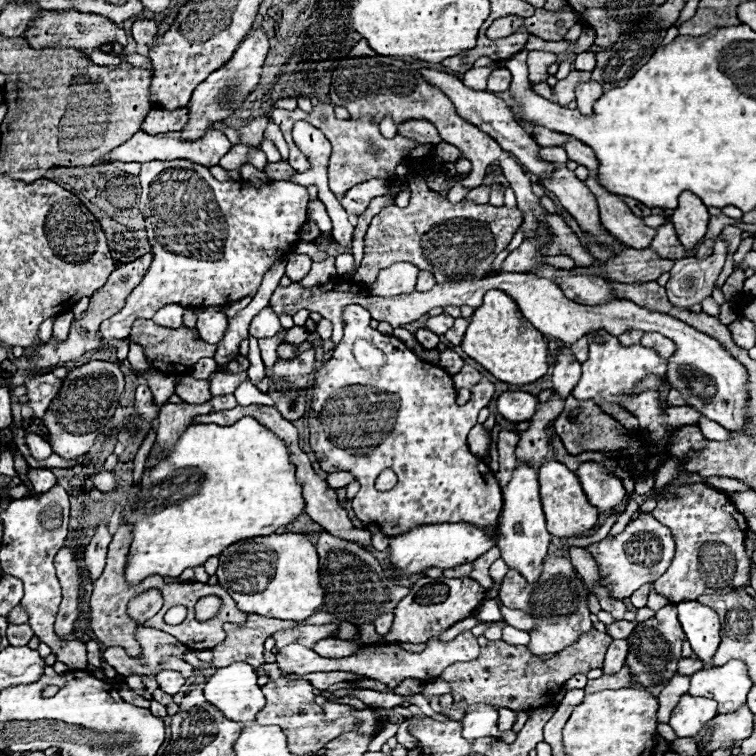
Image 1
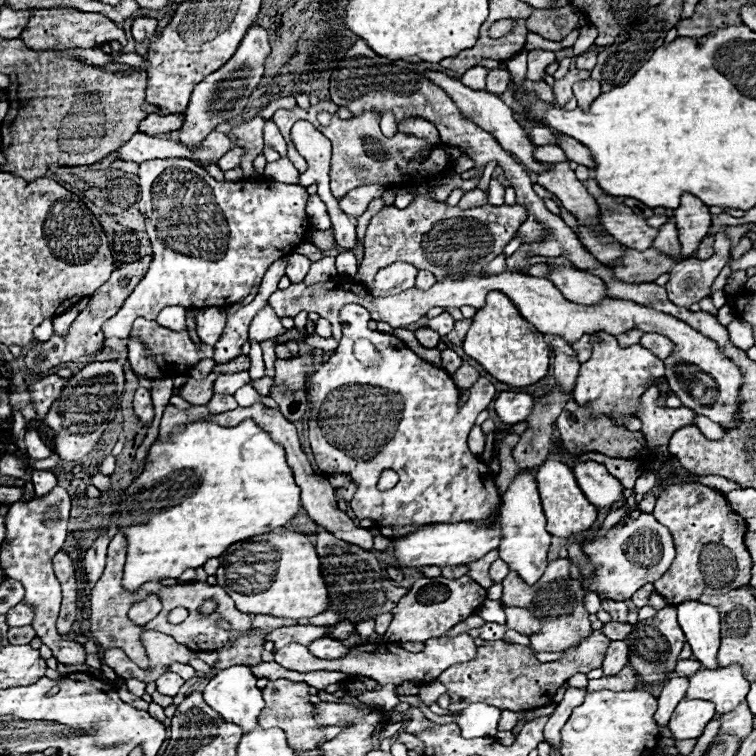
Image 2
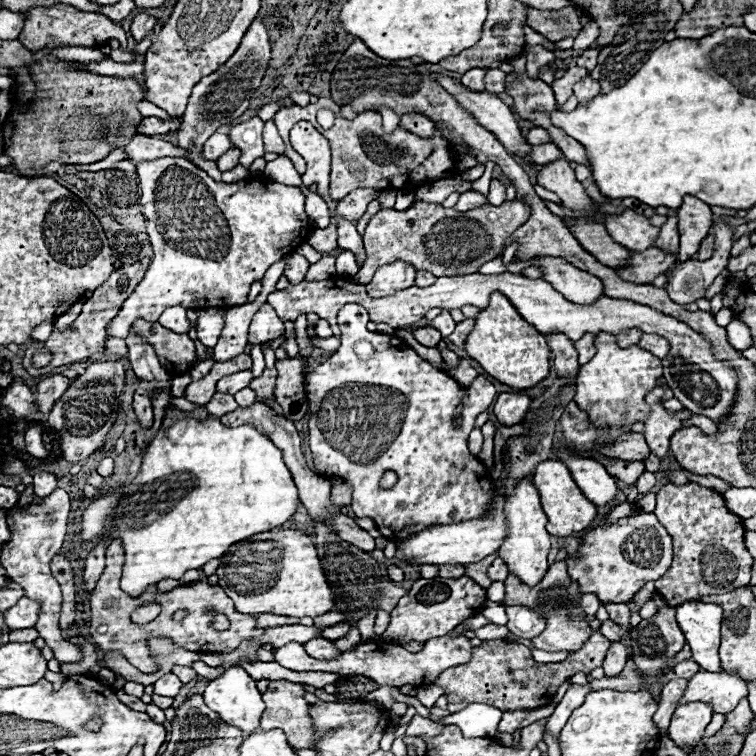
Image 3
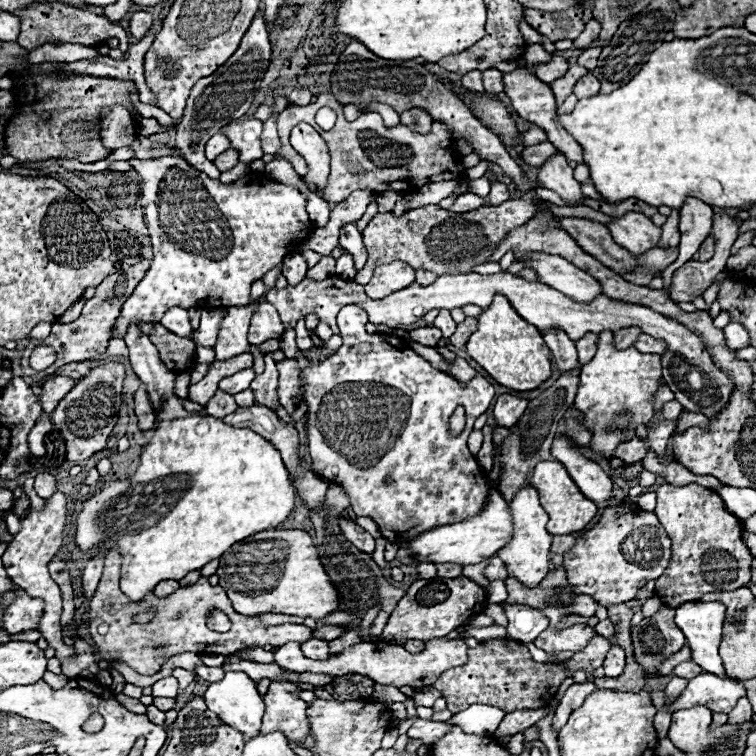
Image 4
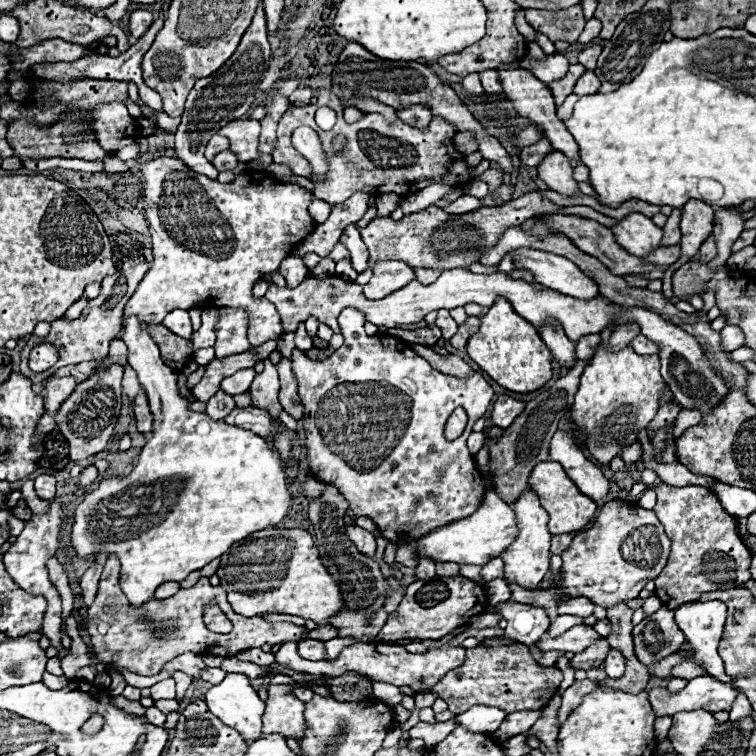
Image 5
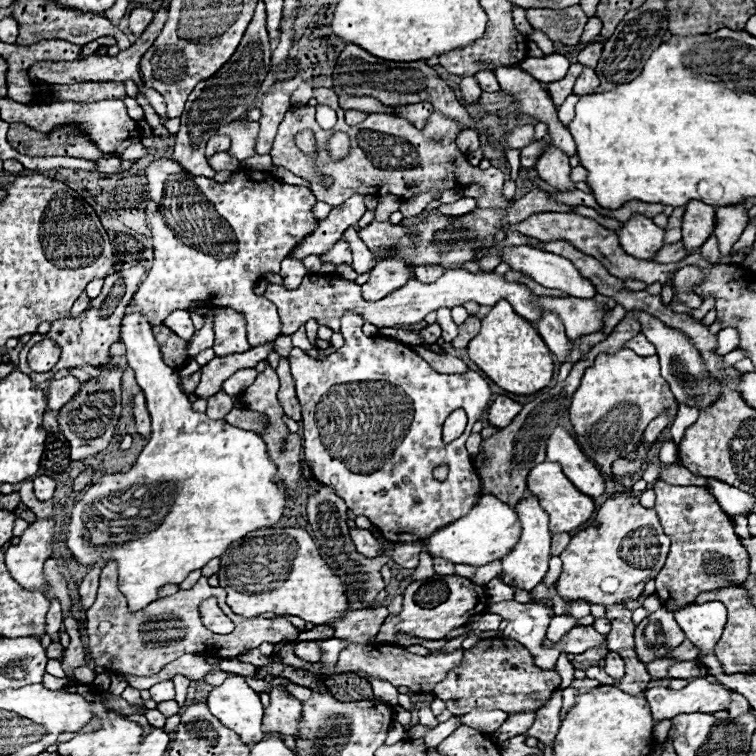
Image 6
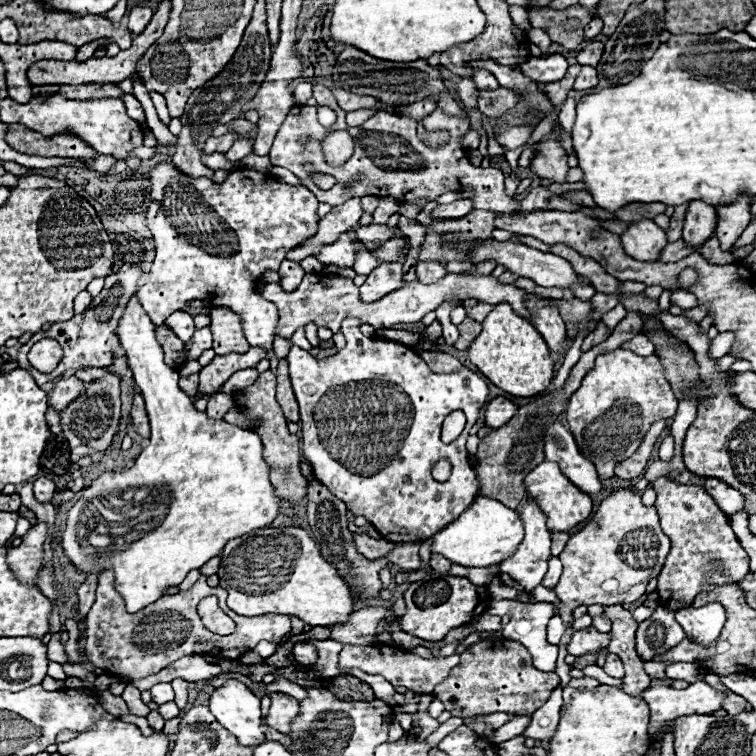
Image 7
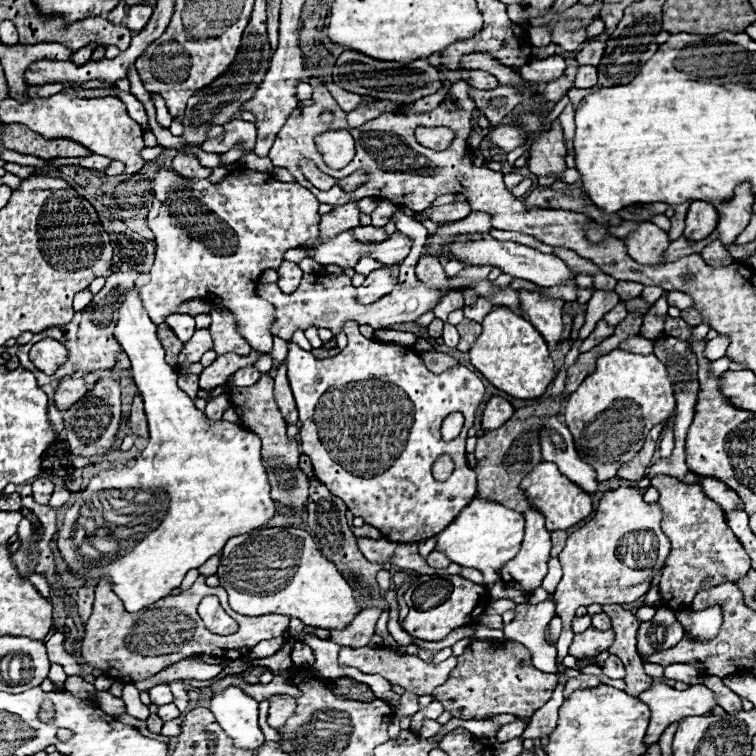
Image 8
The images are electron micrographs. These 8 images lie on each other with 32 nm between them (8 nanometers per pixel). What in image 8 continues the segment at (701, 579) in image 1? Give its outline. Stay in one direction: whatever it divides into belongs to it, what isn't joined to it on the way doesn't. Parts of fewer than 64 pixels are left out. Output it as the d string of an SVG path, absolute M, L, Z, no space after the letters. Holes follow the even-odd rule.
M656 474L650 486L660 492L658 504L662 506L662 530L672 540L672 550L660 578L660 596L670 610L688 608L698 590L708 590L724 580L738 580L750 570L750 556L740 540L728 528L724 510L710 500L700 486L684 484L672 476Z

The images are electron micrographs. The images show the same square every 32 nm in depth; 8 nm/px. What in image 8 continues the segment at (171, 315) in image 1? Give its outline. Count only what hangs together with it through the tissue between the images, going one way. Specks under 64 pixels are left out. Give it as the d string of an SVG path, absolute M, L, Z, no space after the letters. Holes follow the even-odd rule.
M172 314L166 318L166 324L174 330L174 334L178 334L178 338L182 342L188 342L194 334L194 318L188 314Z

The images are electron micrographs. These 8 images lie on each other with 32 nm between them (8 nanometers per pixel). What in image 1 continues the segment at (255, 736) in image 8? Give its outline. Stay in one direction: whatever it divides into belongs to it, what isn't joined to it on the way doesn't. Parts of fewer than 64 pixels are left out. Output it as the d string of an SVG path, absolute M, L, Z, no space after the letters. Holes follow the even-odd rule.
M234 662L226 668L218 668L216 674L208 680L206 688L204 688L204 698L216 706L216 710L222 710L222 714L226 714L226 718L240 722L242 726L250 726L250 722L256 720L258 710L262 710L264 706L264 694L260 690L260 686L256 684L256 672L250 664L246 662Z

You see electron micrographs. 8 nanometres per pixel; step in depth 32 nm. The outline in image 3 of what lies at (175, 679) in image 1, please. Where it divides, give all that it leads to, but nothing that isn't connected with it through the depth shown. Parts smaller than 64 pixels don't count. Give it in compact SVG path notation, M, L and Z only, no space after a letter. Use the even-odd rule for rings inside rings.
M166 674L166 676L162 676L162 678L154 684L154 694L174 698L174 696L178 694L180 686L182 686L182 684L180 684L180 680L178 680L174 674Z

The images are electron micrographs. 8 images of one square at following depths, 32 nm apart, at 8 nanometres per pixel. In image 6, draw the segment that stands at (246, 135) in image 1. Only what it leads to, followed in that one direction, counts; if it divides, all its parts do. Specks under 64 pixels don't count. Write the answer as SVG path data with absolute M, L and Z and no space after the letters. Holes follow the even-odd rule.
M248 122L246 126L240 124L226 124L216 130L216 135L228 135L232 140L232 148L228 154L236 160L244 160L248 156L254 156L254 146L256 146L256 134L258 134L258 124Z

